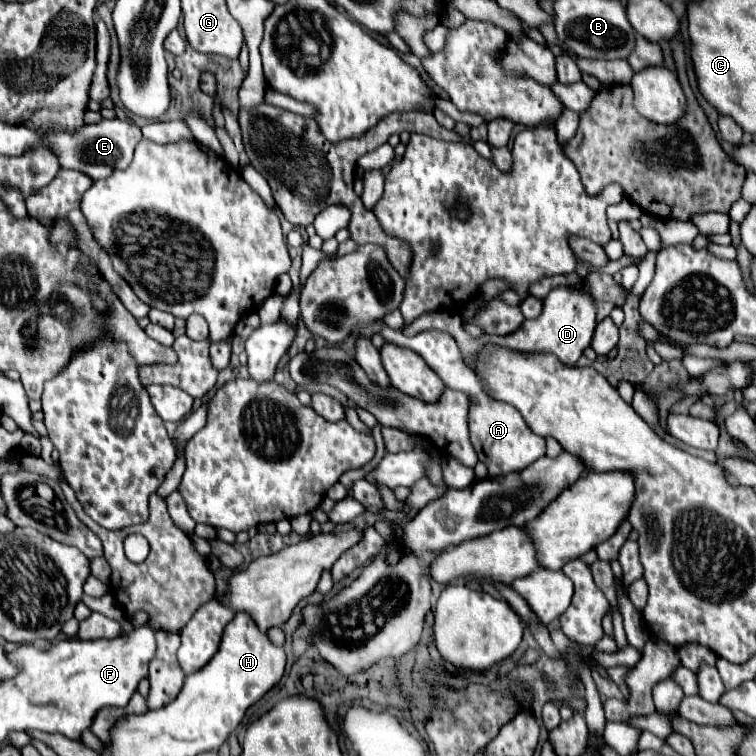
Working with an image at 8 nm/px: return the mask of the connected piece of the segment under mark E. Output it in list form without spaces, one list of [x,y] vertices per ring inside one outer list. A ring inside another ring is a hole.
[[[111,119],[111,121],[99,121],[95,125],[85,125],[81,131],[73,133],[73,135],[69,135],[65,131],[61,131],[57,135],[51,133],[49,139],[51,139],[49,147],[59,157],[61,167],[79,169],[97,181],[97,179],[105,179],[107,175],[111,175],[117,169],[127,169],[133,159],[133,151],[137,147],[137,143],[143,139],[143,135],[135,123]]]

